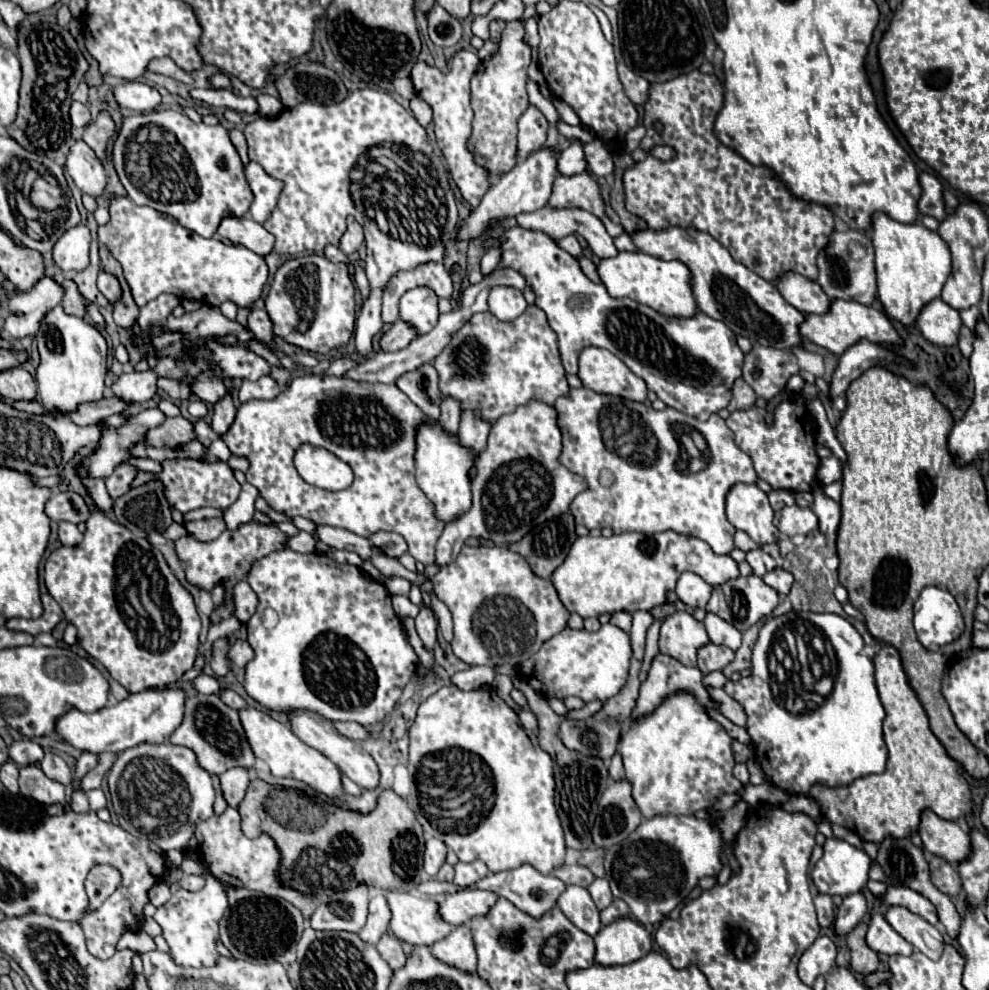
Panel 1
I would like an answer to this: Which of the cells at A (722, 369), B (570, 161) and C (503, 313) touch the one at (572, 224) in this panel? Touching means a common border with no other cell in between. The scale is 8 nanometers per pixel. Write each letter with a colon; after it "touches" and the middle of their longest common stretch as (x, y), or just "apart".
A: touches (538, 230)
B: apart
C: apart

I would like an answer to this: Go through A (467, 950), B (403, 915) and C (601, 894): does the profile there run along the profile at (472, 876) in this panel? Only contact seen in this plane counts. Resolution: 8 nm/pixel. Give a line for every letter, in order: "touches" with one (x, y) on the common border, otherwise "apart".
A: apart
B: apart
C: apart

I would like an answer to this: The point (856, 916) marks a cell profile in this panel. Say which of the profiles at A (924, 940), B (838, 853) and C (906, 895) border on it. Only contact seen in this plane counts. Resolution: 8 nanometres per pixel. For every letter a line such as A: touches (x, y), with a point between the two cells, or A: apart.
A: apart
B: touches (851, 893)
C: apart

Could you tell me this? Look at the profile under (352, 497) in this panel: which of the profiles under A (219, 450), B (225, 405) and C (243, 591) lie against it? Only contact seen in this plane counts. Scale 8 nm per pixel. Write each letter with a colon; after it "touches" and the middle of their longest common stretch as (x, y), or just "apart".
A: touches (226, 445)
B: touches (230, 426)
C: apart

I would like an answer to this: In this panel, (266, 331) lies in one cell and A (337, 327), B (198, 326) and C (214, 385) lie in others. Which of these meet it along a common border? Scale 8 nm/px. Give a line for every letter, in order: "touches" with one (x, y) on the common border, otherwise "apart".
A: touches (270, 321)
B: touches (252, 332)
C: apart

